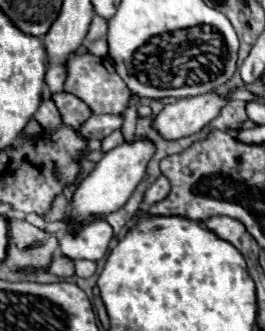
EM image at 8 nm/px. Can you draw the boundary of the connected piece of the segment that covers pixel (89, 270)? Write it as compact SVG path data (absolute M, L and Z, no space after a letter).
M80 259L80 261L74 261L74 265L76 265L76 275L78 277L92 277L96 273L96 263L94 261Z

